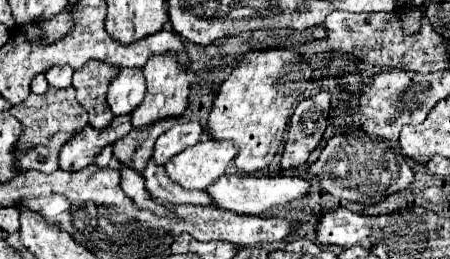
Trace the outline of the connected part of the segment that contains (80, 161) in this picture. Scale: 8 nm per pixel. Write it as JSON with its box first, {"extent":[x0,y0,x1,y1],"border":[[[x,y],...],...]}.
{"extent":[59,116,131,172],"border":[[[119,116],[113,118],[113,122],[103,130],[93,130],[91,126],[83,128],[75,138],[67,142],[67,146],[61,148],[59,154],[59,166],[67,172],[83,170],[83,166],[89,166],[95,162],[95,154],[103,150],[103,146],[115,144],[119,138],[127,136],[131,132],[131,118]]]}

